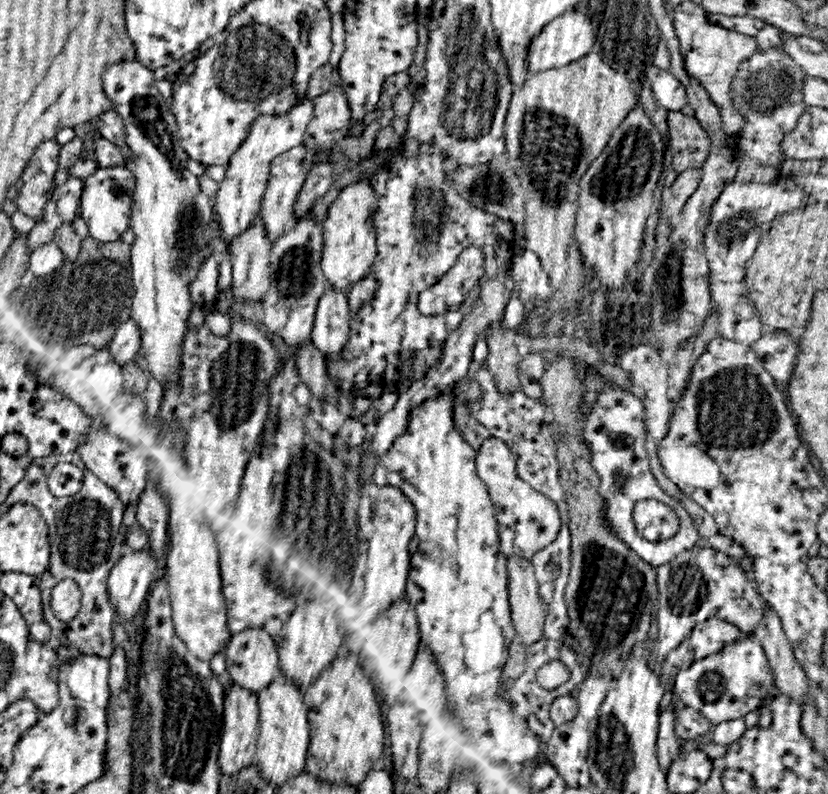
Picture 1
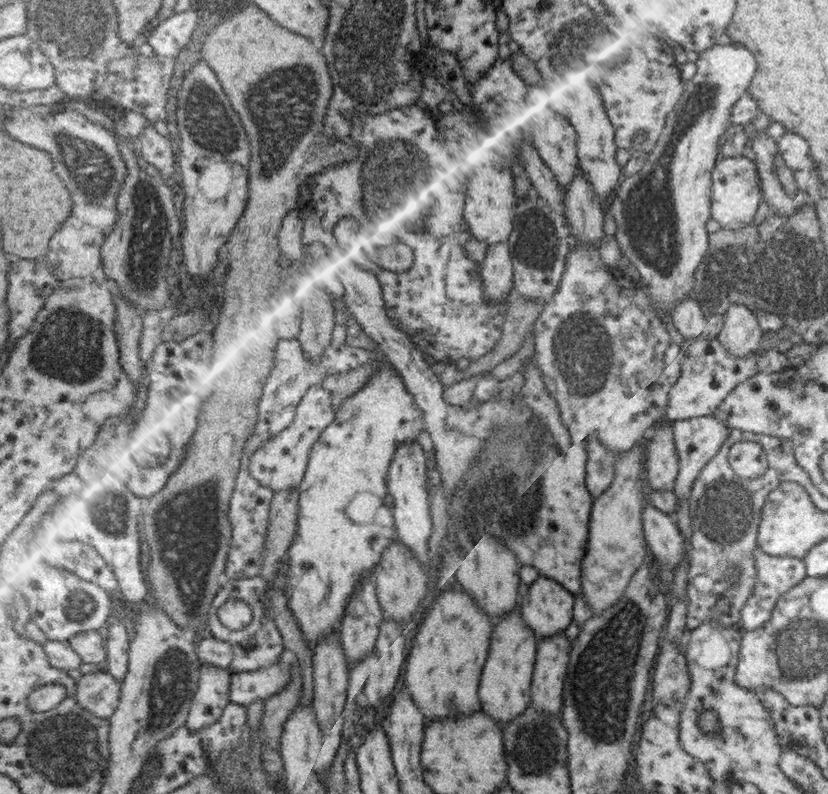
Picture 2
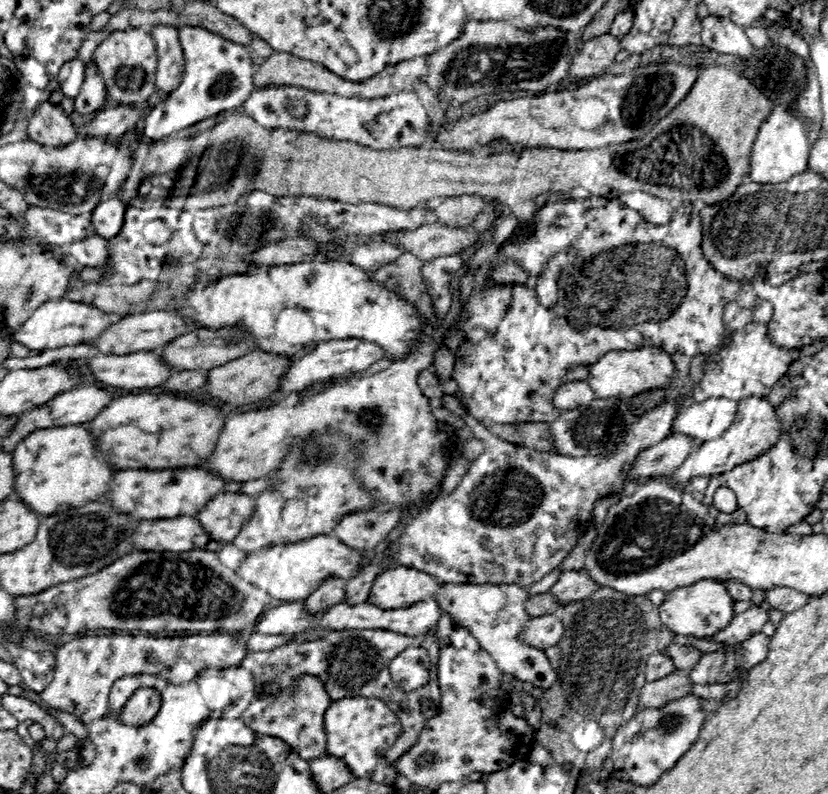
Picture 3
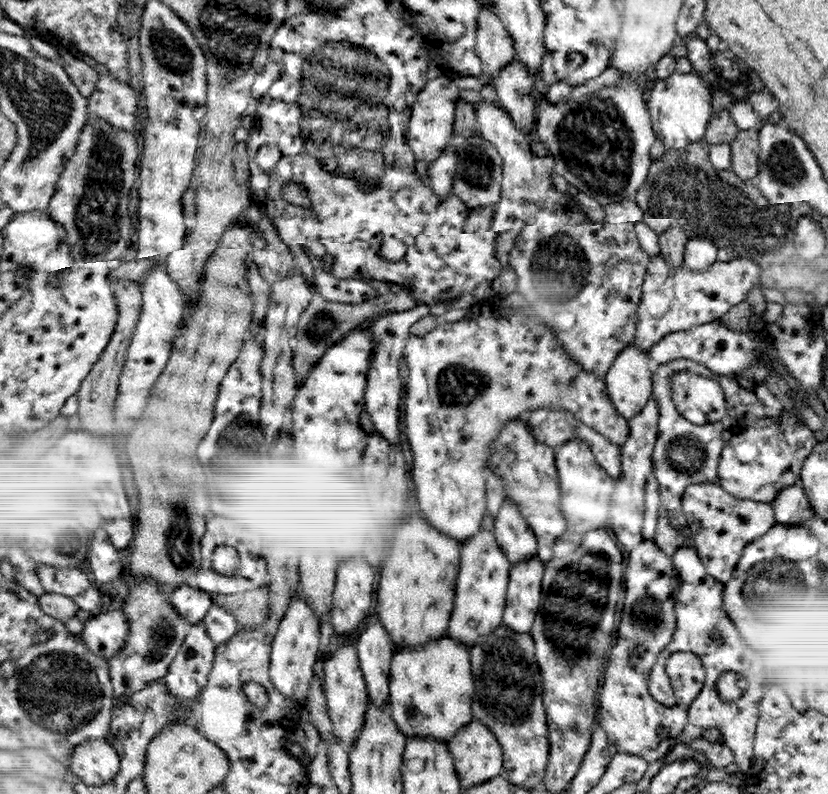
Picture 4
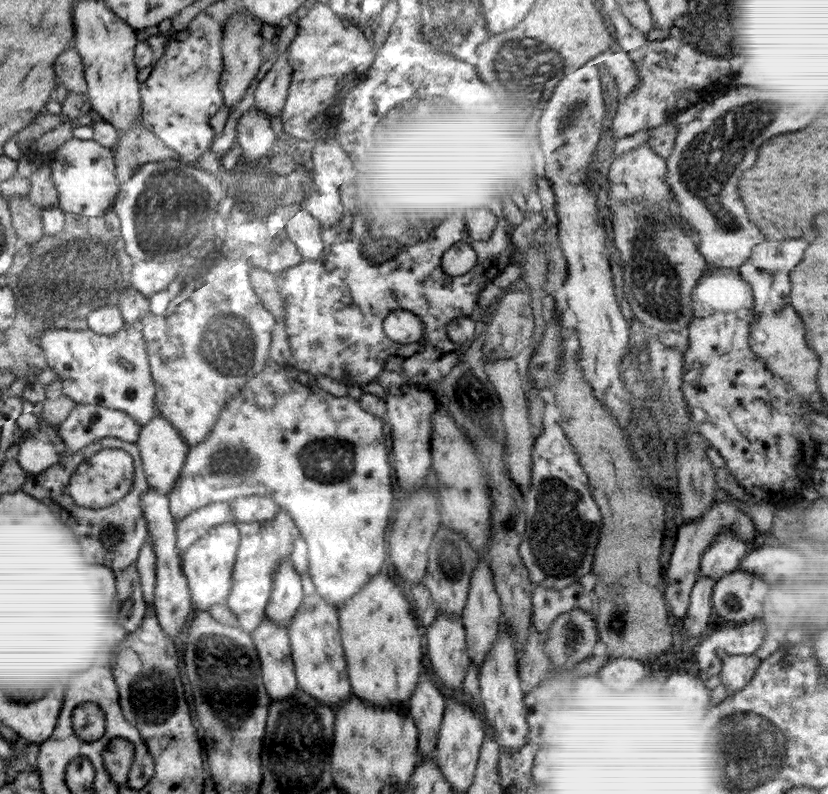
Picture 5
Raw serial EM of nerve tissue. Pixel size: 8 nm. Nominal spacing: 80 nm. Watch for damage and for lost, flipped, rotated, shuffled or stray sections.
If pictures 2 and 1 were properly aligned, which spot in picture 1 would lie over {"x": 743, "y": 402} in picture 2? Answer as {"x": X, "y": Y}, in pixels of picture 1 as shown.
{"x": 77, "y": 424}

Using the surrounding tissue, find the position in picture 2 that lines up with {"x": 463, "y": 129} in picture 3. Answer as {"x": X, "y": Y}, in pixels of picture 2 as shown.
{"x": 200, "y": 310}

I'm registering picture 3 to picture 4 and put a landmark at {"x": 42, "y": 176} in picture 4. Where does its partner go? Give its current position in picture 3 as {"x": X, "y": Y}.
{"x": 495, "y": 6}

